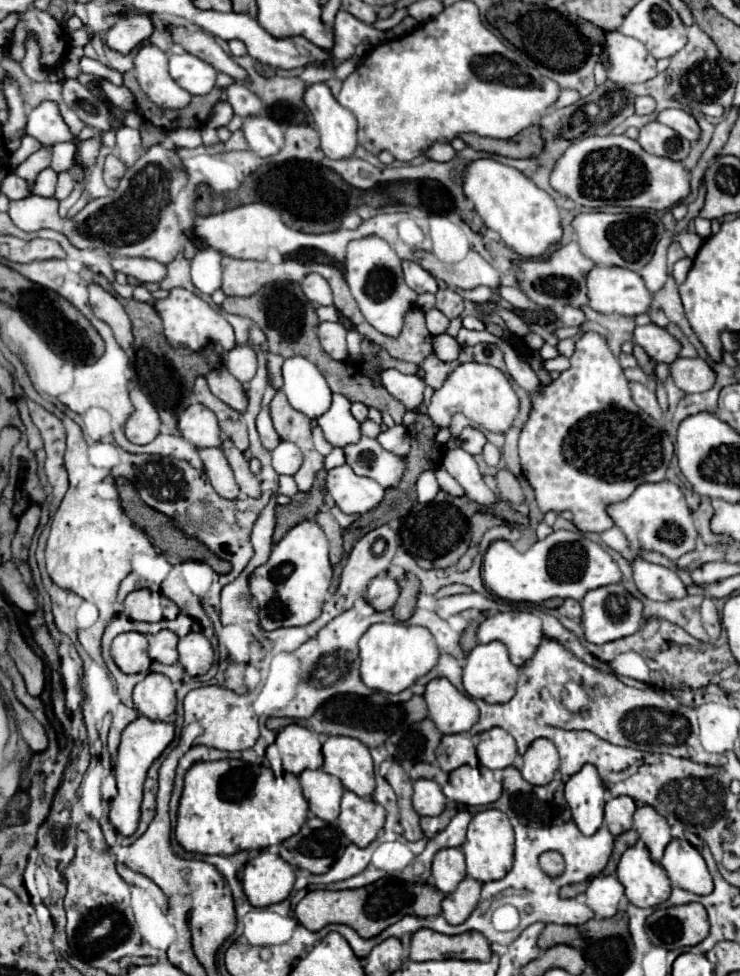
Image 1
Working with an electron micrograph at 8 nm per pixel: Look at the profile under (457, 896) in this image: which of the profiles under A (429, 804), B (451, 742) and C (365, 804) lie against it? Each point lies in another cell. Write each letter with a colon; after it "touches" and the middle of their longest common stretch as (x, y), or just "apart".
A: apart
B: apart
C: apart

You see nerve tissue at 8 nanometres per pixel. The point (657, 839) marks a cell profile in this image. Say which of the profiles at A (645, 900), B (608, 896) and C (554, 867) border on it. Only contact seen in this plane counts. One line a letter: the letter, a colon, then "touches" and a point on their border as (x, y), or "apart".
A: touches (648, 851)
B: apart
C: apart

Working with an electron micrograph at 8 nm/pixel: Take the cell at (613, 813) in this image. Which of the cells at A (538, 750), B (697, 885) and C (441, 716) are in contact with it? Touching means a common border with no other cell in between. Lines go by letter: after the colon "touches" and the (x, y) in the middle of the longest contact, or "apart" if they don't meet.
A: apart
B: apart
C: apart

